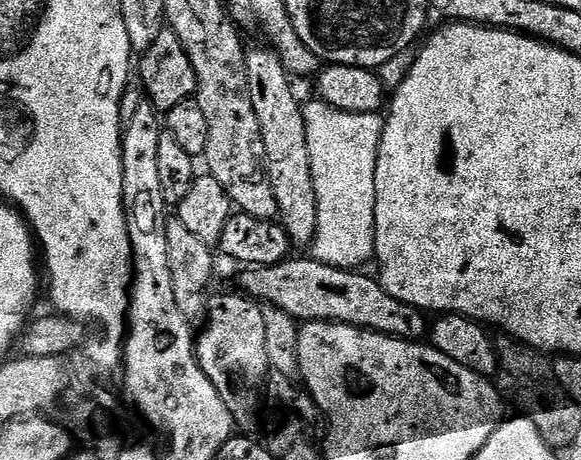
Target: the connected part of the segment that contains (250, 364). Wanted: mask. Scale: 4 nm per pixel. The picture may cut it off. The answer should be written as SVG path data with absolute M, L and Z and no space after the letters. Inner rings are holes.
M242 292L212 296L202 326L203 334L197 337L195 355L203 373L219 392L219 398L236 422L251 425L259 409L259 392L268 384L272 372L265 349L264 306Z

